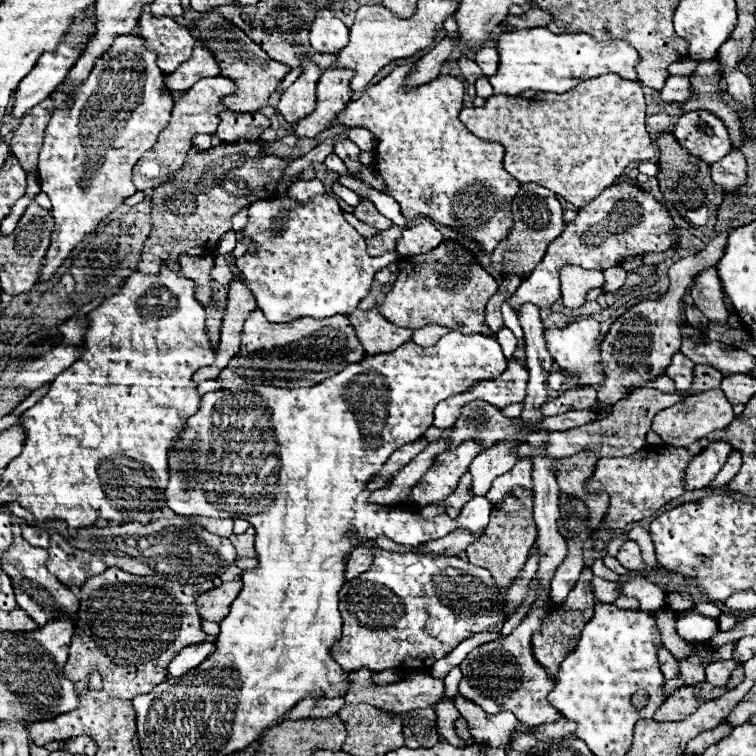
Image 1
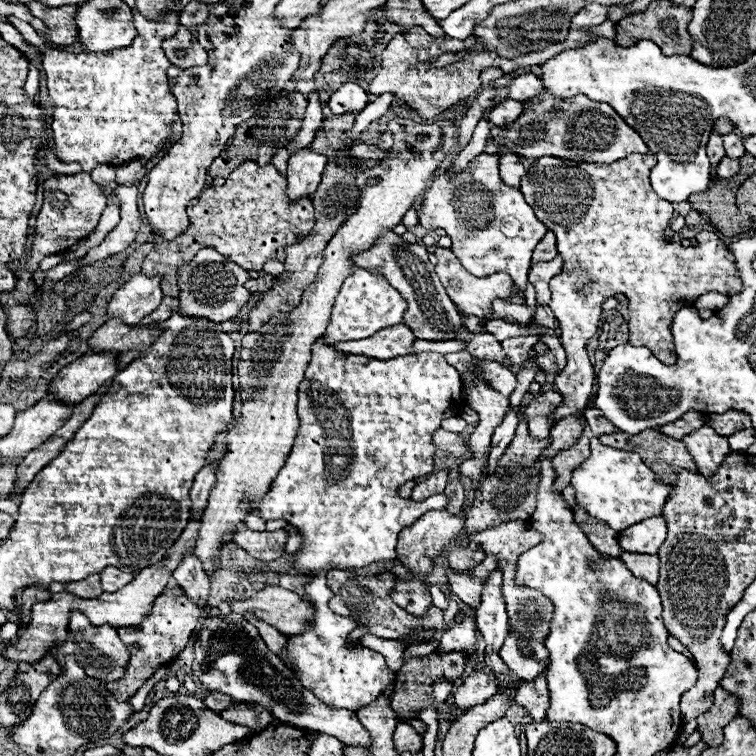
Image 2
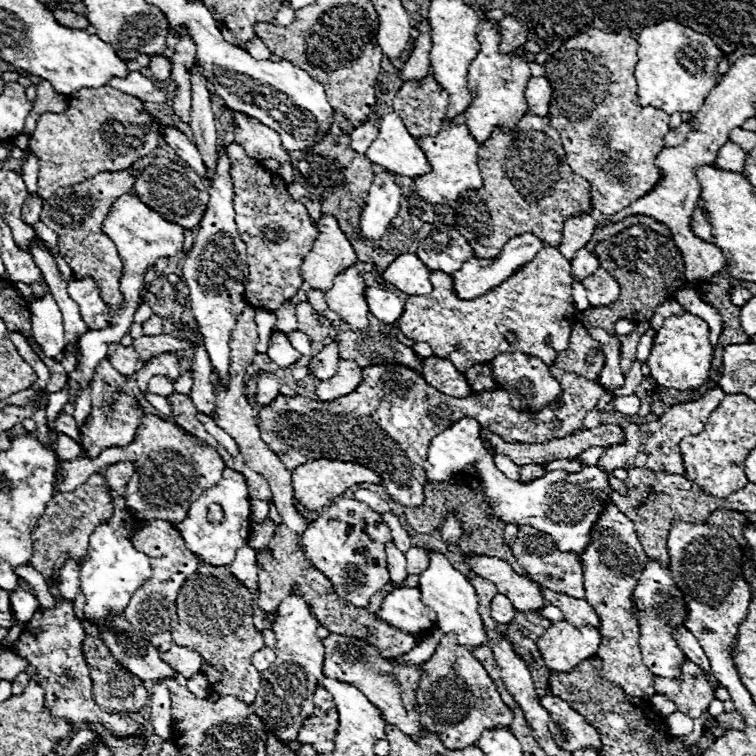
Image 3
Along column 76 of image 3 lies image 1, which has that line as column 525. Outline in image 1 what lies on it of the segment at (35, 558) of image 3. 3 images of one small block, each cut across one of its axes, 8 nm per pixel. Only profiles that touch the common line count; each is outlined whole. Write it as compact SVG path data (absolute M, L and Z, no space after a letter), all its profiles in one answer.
M514 488L504 500L500 500L500 504L494 504L484 536L466 548L468 562L490 570L498 588L510 586L522 570L530 548L536 544L536 538L536 524L532 518L532 490Z

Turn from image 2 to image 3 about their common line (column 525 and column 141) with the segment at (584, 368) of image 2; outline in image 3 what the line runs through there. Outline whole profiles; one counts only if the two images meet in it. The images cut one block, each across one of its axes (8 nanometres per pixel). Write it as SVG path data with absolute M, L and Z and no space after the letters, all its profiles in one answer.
M164 156L154 158L142 172L142 176L136 180L134 190L150 208L156 212L162 212L162 216L170 222L176 222L184 228L196 228L206 212L208 206L208 190L204 180L182 160L170 160Z

